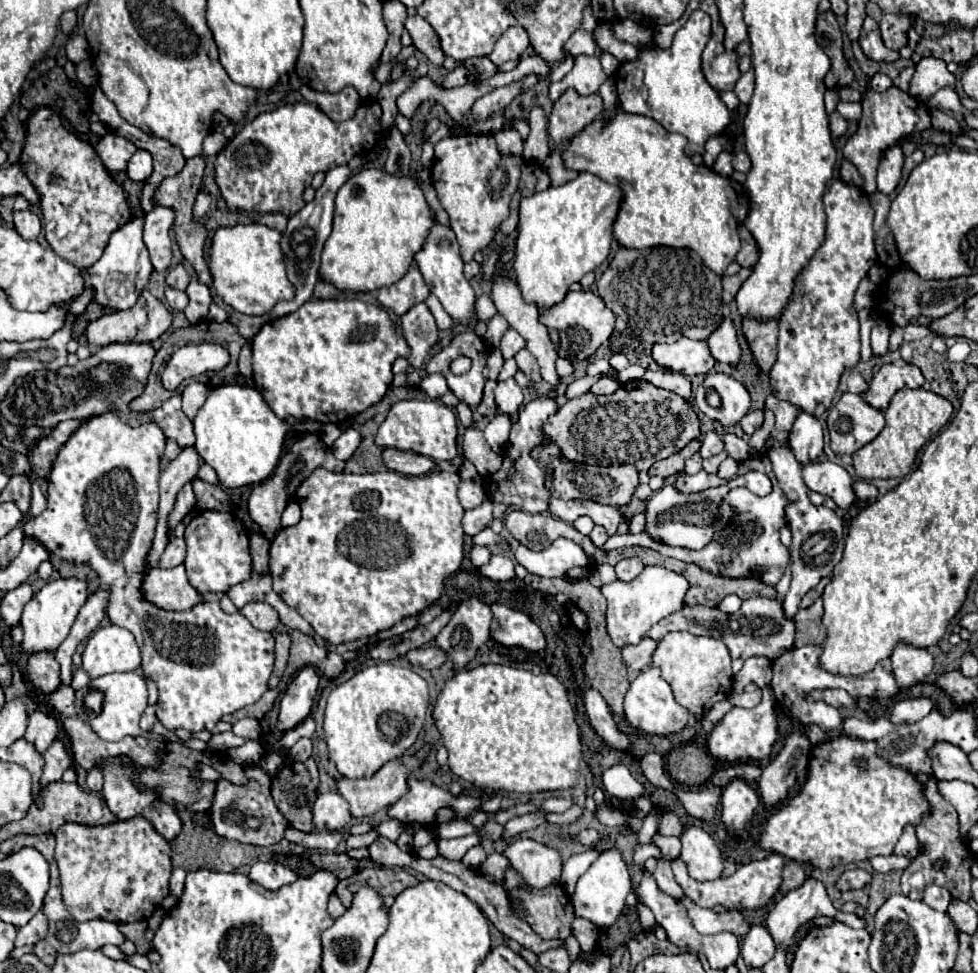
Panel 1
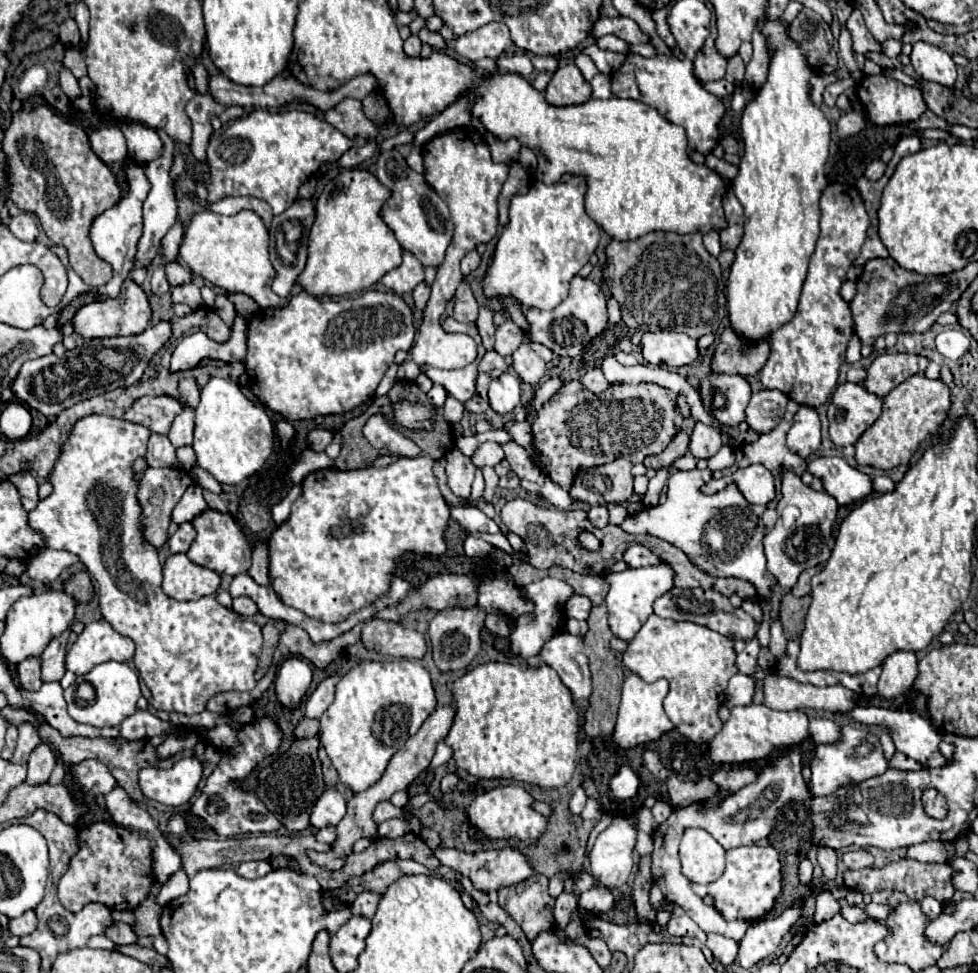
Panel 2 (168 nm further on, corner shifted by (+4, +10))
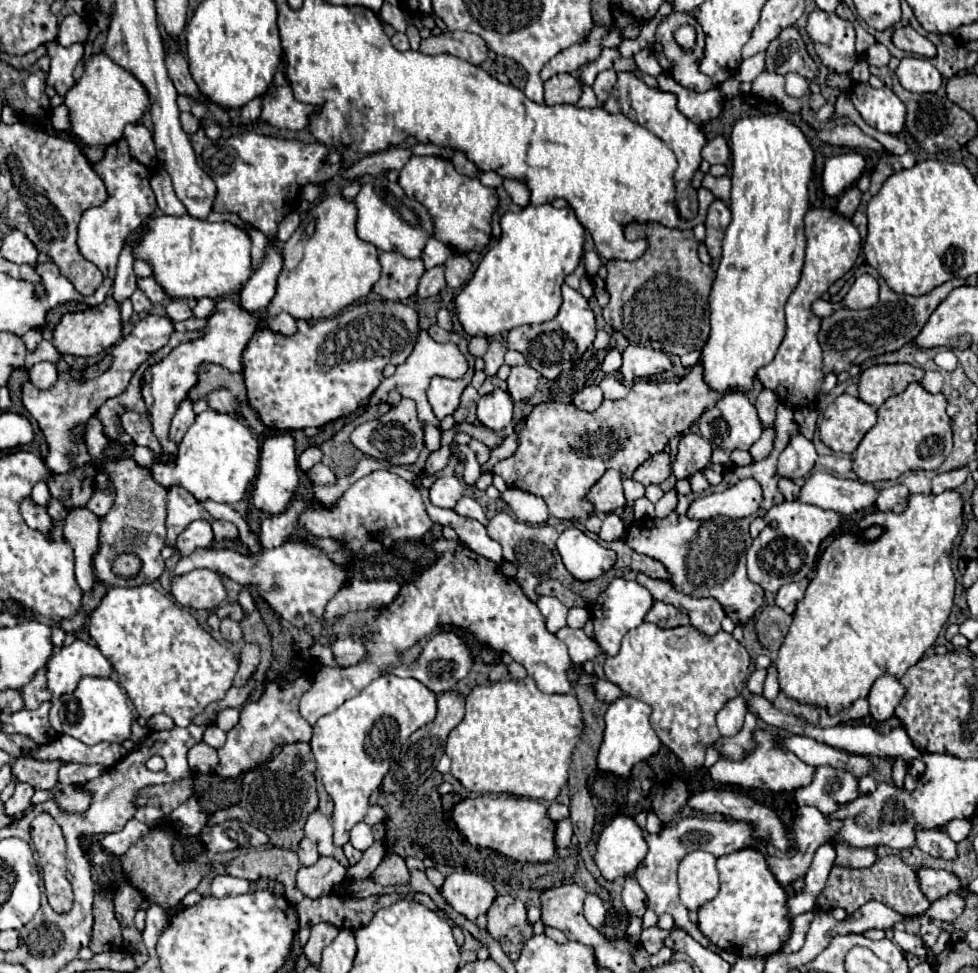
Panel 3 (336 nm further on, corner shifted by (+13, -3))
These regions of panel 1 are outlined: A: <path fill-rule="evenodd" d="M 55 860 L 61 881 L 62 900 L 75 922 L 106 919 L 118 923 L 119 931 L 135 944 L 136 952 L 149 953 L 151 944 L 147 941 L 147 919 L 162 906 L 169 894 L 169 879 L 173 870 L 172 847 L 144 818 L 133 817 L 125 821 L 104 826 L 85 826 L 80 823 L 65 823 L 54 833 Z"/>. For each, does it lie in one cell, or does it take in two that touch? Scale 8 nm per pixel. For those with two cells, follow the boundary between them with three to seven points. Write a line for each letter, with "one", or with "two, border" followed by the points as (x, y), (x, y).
A: two, border (145, 920), (120, 922), (118, 924)

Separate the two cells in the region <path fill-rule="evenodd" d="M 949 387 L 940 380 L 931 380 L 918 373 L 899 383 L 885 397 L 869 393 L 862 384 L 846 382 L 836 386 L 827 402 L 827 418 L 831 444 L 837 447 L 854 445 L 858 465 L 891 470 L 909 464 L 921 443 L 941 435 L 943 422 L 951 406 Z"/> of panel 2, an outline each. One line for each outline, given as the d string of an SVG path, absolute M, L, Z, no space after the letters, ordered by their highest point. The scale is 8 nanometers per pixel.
M918 373L899 383L888 395L882 397L882 412L877 421L865 430L854 443L855 461L858 465L880 470L891 470L909 464L909 460L921 443L941 435L943 422L951 406L949 387L940 380L931 380Z
M846 382L836 386L827 402L831 444L854 445L882 412L882 398L869 393L862 384Z

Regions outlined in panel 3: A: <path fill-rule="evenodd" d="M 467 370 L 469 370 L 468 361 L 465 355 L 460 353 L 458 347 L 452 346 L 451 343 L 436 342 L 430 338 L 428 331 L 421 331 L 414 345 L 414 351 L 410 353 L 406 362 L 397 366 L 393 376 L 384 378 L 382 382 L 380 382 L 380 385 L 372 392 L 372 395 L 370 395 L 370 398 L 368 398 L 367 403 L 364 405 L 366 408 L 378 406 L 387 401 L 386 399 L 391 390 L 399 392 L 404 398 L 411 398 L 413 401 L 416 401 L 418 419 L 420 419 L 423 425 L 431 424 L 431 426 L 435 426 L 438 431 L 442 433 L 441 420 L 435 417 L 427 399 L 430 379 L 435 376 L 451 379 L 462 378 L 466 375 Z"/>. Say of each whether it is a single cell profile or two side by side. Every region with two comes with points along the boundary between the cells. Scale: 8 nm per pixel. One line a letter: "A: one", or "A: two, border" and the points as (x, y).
A: one

